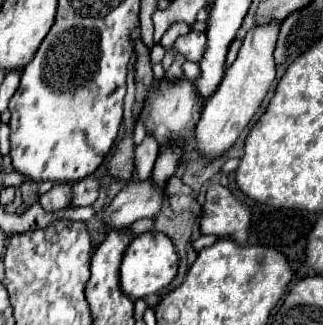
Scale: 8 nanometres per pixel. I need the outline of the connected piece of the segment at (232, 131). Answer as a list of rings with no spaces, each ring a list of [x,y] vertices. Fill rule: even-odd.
[[[276,19],[254,23],[254,27],[244,37],[244,43],[238,51],[236,61],[226,69],[226,75],[224,75],[220,87],[216,89],[216,93],[212,97],[208,97],[202,117],[198,121],[198,127],[196,127],[198,151],[208,161],[222,155],[224,151],[228,151],[234,145],[234,141],[238,139],[242,129],[250,123],[250,119],[258,111],[262,99],[266,97],[268,87],[276,77],[272,53],[274,53],[274,45],[278,39],[278,29],[280,29],[280,21],[276,21]]]

